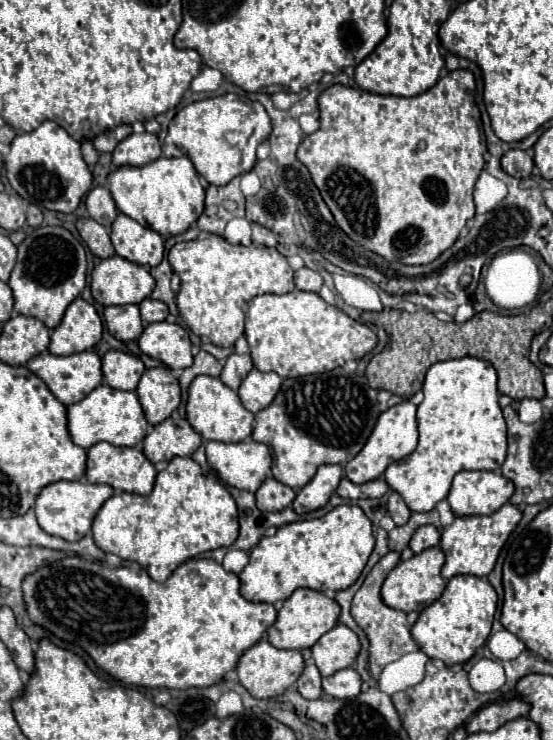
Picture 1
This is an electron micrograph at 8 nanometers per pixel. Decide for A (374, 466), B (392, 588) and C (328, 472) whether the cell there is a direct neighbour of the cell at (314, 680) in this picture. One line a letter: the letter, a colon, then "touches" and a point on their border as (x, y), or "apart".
A: apart
B: apart
C: apart

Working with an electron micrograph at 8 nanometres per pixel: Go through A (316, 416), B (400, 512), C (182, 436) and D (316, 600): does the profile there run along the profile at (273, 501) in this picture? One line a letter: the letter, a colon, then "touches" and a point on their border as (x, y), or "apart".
A: touches (283, 483)
B: apart
C: apart
D: apart

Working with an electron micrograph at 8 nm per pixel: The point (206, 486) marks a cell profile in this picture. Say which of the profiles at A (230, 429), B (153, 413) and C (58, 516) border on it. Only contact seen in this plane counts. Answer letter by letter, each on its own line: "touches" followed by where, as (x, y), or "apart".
A: apart
B: apart
C: touches (98, 510)

